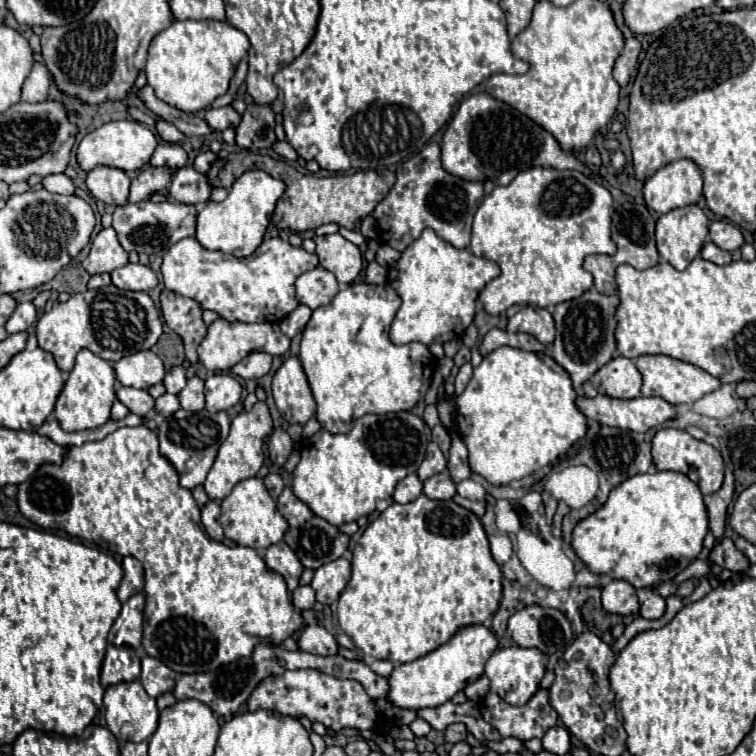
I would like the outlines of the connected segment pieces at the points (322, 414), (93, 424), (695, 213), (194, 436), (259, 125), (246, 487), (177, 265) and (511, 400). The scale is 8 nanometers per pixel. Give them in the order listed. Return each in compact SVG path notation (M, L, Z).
M352 283L342 287L328 305L312 311L302 331L298 359L308 377L322 429L348 433L354 417L408 411L424 399L436 359L422 343L394 345L388 339L388 329L398 305L400 297L390 285Z
M82 349L76 355L76 365L70 371L58 399L54 405L54 419L64 431L84 431L102 427L110 419L110 407L116 399L116 375L108 361L94 355L88 349Z
M698 205L672 209L656 221L656 249L664 261L682 271L700 253L708 235L708 217Z
M178 409L174 415L160 421L160 427L158 427L160 453L176 469L182 487L194 489L196 485L204 483L222 441L228 437L228 431L230 431L230 417L224 411L210 413L202 409L202 411L190 413L190 411Z
M248 105L242 123L236 127L236 145L248 151L270 149L276 143L274 111L270 105Z
M250 477L240 481L232 493L220 503L222 507L222 515L220 515L220 523L224 529L224 535L228 539L232 539L236 545L244 545L244 547L252 547L252 549L268 549L270 545L282 541L288 525L286 519L280 515L276 501L270 497L268 489L264 487L262 479L258 477Z
M194 237L182 239L176 245L170 247L170 251L164 255L162 263L162 275L166 289L180 293L184 297L196 299L202 309L216 311L226 321L242 321L242 323L280 323L290 311L298 307L298 301L294 297L294 281L298 275L318 267L318 257L314 253L306 253L302 247L292 247L288 241L282 241L280 237L266 237L254 255L236 259L234 255L226 255L222 251L208 251L200 243L194 243Z
M498 347L488 353L482 363L474 367L474 375L464 393L456 397L456 425L462 441L468 447L472 473L482 475L492 485L508 485L556 461L586 435L586 417L574 405L574 401L576 391L570 385L570 377L552 357L510 347Z

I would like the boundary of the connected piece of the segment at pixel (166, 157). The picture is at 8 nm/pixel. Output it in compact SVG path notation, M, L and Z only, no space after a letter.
M160 143L156 147L150 163L152 165L170 165L170 169L178 169L178 167L186 167L188 165L188 155L176 143Z

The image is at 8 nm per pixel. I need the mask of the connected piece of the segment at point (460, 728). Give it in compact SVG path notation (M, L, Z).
M454 723L446 729L446 741L448 743L460 743L466 739L466 735L468 735L468 729L462 723Z

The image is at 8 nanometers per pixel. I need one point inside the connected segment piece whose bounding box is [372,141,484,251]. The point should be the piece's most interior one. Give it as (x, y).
(425, 195)

